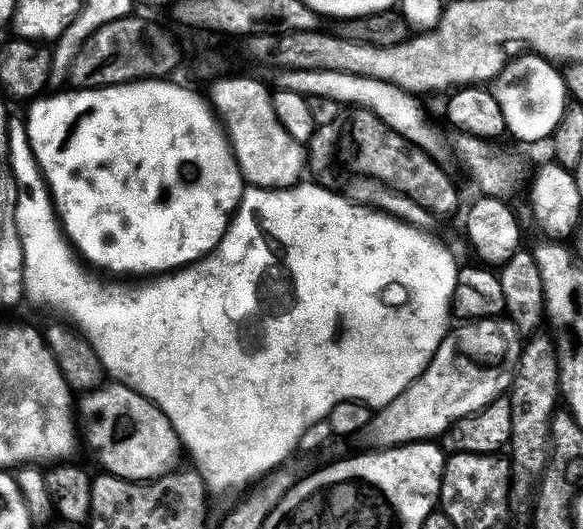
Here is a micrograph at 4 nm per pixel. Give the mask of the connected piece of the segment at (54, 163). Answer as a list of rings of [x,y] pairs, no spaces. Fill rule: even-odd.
[[[173,80],[129,82],[126,86],[103,86],[100,90],[77,90],[72,93],[73,94],[57,94],[54,98],[42,96],[36,99],[36,101],[30,105],[33,107],[29,110],[29,116],[27,115],[27,125],[30,144],[33,147],[33,154],[37,158],[40,173],[43,175],[45,182],[48,183],[49,193],[52,195],[53,205],[56,207],[56,215],[60,219],[60,223],[69,242],[75,247],[76,253],[80,255],[81,258],[85,257],[91,265],[102,266],[103,269],[110,270],[113,274],[127,274],[129,272],[133,274],[143,274],[147,272],[149,276],[160,276],[166,272],[176,272],[186,264],[212,253],[223,240],[223,236],[226,232],[229,231],[229,226],[233,223],[233,215],[236,214],[239,207],[241,207],[241,198],[245,195],[247,183],[243,175],[241,175],[241,172],[235,172],[233,166],[211,166],[211,164],[207,164],[207,166],[203,166],[203,168],[199,166],[199,172],[197,172],[197,102],[202,98],[202,95],[194,91],[189,91],[185,86],[176,86]]]

